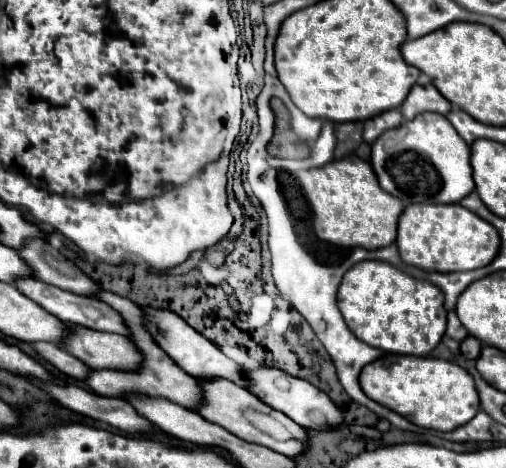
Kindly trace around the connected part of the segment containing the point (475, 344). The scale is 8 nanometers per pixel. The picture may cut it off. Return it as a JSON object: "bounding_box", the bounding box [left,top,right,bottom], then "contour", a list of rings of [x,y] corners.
{"bounding_box":[461,337,481,359],"contour":[[[467,337],[461,341],[461,353],[465,359],[477,359],[479,349],[481,349],[481,341],[475,337]]]}

